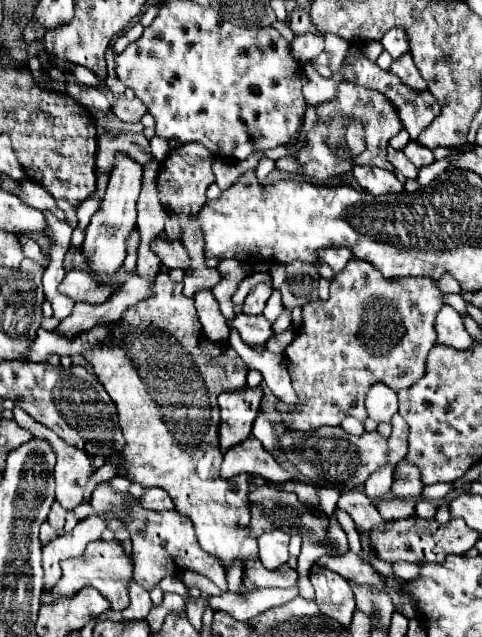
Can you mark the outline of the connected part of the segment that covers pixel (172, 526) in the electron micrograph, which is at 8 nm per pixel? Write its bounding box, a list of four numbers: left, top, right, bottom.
[90,482,228,592]

